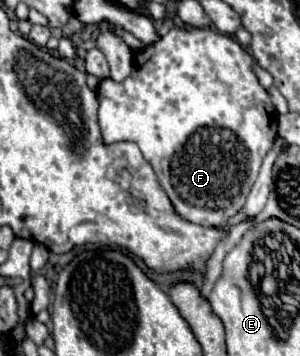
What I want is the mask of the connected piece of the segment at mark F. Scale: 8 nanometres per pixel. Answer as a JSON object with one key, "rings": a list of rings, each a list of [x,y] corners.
{"rings":[[[173,28],[133,58],[133,72],[123,82],[105,78],[97,90],[99,126],[107,144],[131,140],[157,172],[175,210],[189,222],[221,226],[237,214],[255,182],[261,162],[277,136],[275,108],[251,70],[253,58],[237,40],[209,28]]]}

